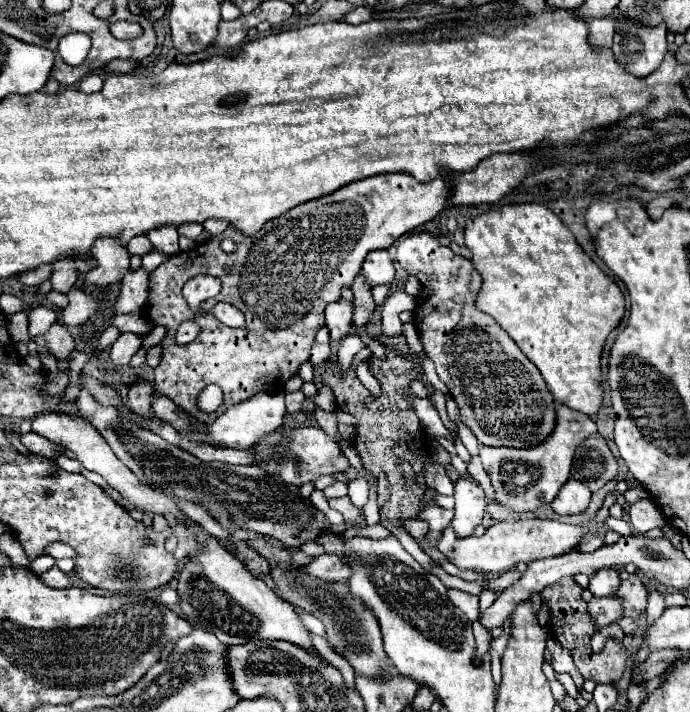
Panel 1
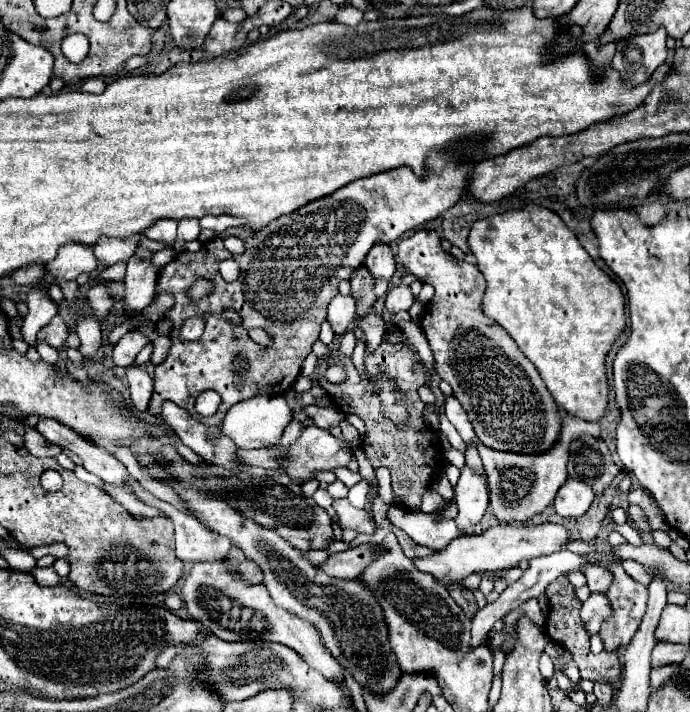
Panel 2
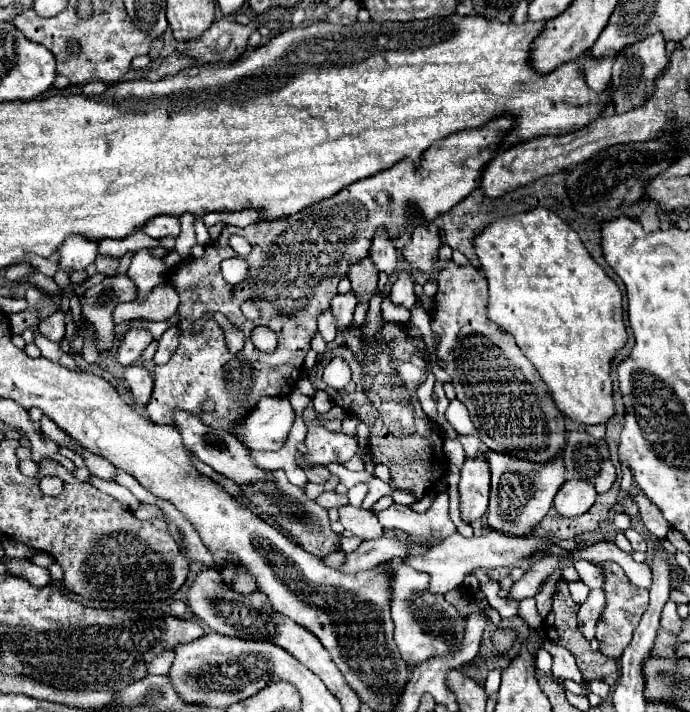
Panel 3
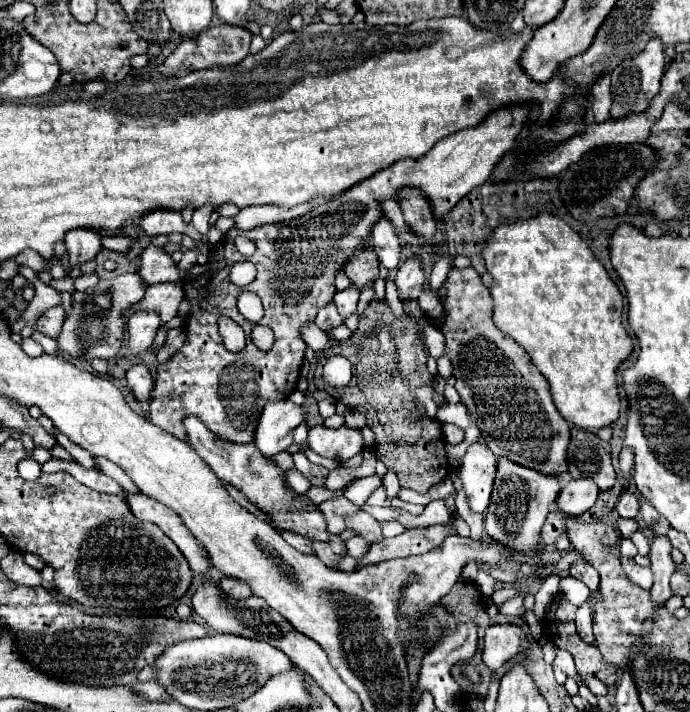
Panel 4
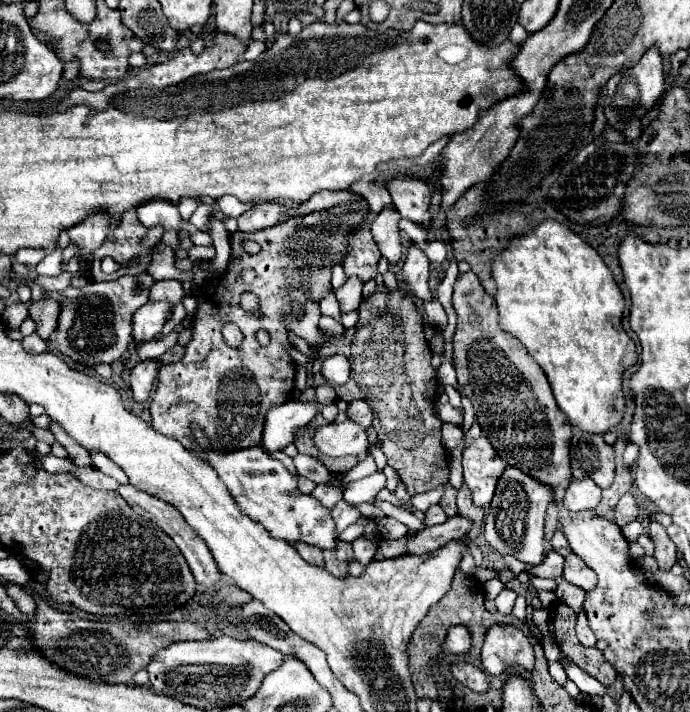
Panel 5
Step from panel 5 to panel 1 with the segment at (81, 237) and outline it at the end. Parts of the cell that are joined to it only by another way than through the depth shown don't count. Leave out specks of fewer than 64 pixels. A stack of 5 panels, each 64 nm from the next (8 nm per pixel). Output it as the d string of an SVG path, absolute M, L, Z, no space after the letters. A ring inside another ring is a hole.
M64 256L64 260L56 260L56 264L52 264L52 288L66 294L68 288L72 288L76 284L78 278L78 268L74 264L72 258L90 258L90 256Z

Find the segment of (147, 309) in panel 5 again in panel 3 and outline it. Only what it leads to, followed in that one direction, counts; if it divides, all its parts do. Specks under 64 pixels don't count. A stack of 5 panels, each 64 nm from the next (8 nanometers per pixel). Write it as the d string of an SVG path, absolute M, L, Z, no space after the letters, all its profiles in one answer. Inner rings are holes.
M140 326L130 328L128 334L124 336L122 344L118 346L118 360L120 360L120 364L124 364L124 366L134 364L152 340L154 338L152 338L152 334L146 328L140 328Z

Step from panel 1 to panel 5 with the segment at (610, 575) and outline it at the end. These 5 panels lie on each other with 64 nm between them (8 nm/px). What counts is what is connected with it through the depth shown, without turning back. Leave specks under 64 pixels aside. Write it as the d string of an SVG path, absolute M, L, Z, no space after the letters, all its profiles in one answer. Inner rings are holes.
M572 552L564 560L564 578L586 592L596 586L596 574Z

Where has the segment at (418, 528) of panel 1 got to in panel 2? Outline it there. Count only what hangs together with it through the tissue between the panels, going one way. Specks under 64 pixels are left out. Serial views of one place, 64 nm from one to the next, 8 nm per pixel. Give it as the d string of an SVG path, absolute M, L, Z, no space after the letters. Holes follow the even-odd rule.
M390 506L388 520L394 526L402 528L416 544L428 546L432 550L442 550L460 532L452 520L436 520L440 512L442 508L438 508L432 514L422 514L400 506Z

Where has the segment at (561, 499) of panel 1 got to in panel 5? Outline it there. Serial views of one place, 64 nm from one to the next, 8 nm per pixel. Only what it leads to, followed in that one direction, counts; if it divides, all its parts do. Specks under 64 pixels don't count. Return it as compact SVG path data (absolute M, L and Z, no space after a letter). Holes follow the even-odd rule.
M574 480L564 496L564 506L572 512L580 510L592 510L598 506L602 498L602 490L592 484L592 480Z

